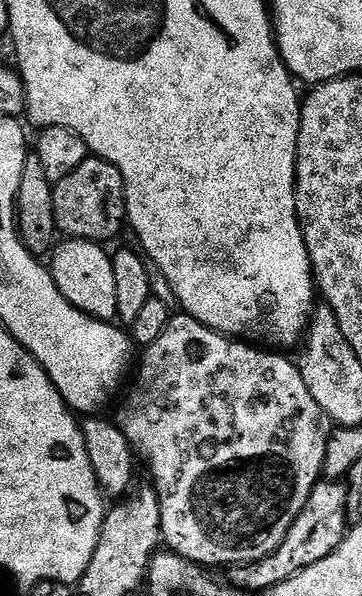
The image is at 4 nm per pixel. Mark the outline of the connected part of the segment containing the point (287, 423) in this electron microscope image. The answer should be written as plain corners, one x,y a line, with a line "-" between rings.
173,316
166,331
162,331
161,337
143,350
144,358
141,361
139,358
138,368
135,370
136,382
133,383
132,390
129,391
128,398
120,409
120,414
115,414
114,417
122,435
126,435
139,460
143,464
144,461
148,464
148,469
156,480
154,488
160,500
160,532
163,544
179,557
185,557
187,561
194,561
197,565
205,567
250,565
253,561
269,557
280,546
282,539
286,539
290,527
298,519
302,507
306,507
324,471
326,443
330,429
326,424
322,407
314,403
314,395
310,395
310,387
306,387
306,379
302,379
299,364
295,360
287,361
284,358
287,356
283,352
273,351
268,347
255,349
252,345
255,344
218,333
190,316

